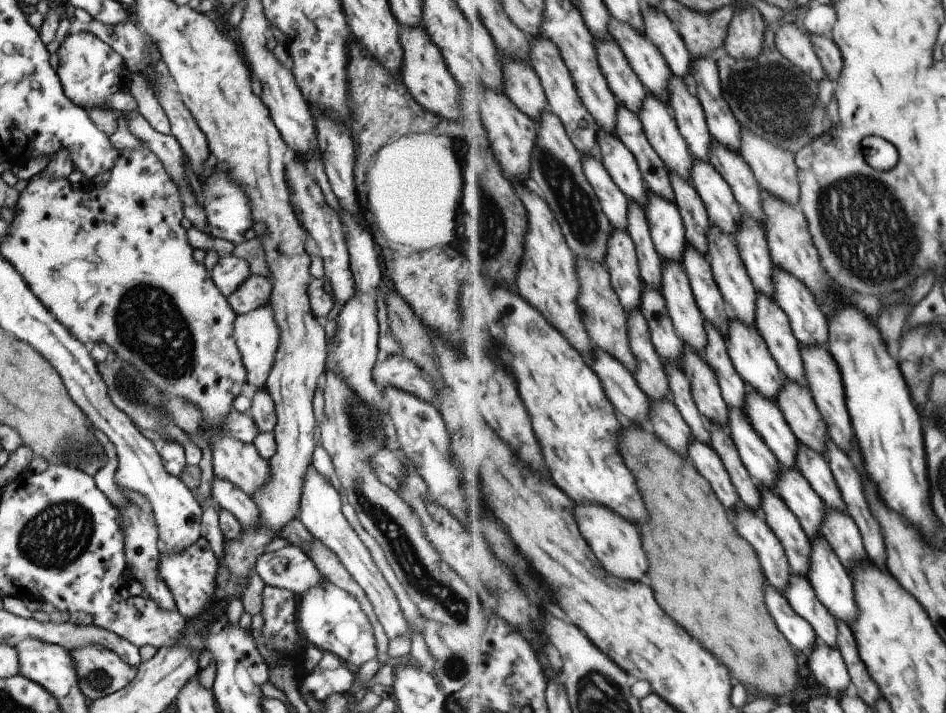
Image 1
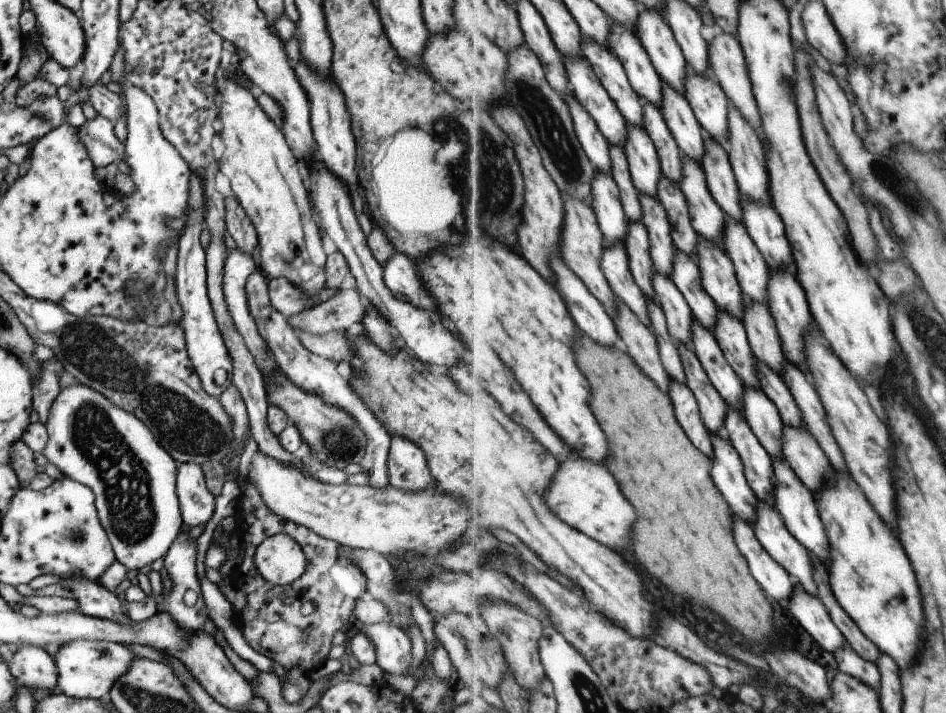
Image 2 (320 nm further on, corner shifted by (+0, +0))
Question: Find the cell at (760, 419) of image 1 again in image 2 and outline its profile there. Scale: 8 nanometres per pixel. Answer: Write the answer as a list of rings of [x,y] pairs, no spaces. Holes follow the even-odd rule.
[[[721,310],[717,320],[714,333],[727,360],[745,386],[761,389],[760,378],[756,371],[756,354],[750,345],[745,323],[738,316]]]

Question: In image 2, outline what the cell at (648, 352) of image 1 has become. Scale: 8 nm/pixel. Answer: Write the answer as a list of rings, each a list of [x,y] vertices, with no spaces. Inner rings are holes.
[[[617,241],[612,245],[606,244],[602,266],[616,296],[627,302],[635,314],[651,328],[648,300],[631,272],[626,243]]]

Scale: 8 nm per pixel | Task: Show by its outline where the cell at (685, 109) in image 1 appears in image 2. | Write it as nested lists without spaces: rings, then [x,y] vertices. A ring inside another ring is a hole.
[[[642,7],[636,24],[636,33],[644,43],[664,82],[673,85],[684,94],[689,66],[664,14],[657,9]]]

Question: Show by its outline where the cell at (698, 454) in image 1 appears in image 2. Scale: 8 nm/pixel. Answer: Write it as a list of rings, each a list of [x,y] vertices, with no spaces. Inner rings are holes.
[[[673,378],[671,380],[670,392],[677,410],[677,420],[685,426],[685,432],[699,446],[699,450],[705,450],[705,454],[714,456],[713,434],[703,420],[696,394],[686,382]]]

